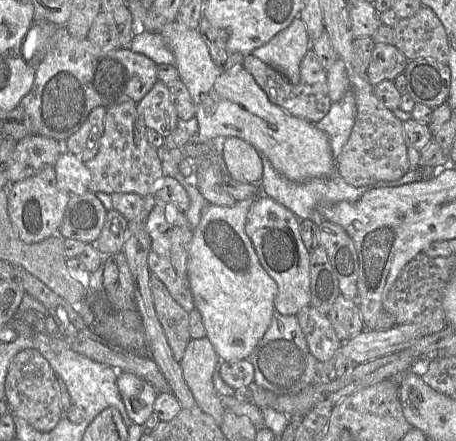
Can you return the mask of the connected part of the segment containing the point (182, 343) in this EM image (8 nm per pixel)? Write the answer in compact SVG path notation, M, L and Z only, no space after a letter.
M152 273L149 284L156 316L164 330L174 359L180 362L191 340L189 313L172 298L166 286Z

